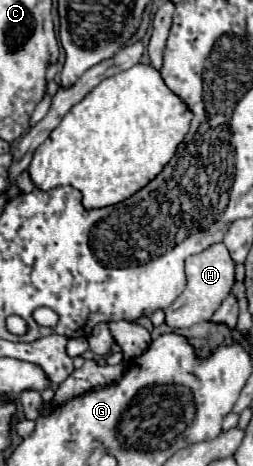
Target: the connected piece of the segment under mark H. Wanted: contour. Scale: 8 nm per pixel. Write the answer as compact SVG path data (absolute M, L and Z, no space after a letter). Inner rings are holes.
M215 243L205 251L185 259L185 273L187 287L165 313L165 323L171 329L185 329L199 321L209 321L219 305L225 301L225 297L231 293L231 287L235 283L235 263L223 243Z

